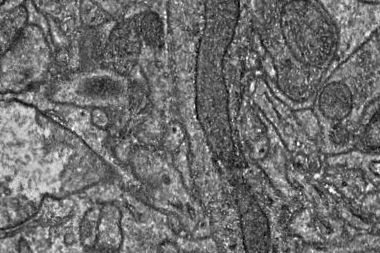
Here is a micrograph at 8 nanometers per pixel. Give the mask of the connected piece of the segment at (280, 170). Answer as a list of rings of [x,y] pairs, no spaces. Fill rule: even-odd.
[[[255,105],[252,108],[264,124],[266,136],[269,140],[269,150],[266,157],[256,161],[264,171],[273,187],[285,198],[302,199],[301,191],[294,187],[287,178],[287,164],[291,160],[291,153],[282,141],[275,126],[265,114]]]

